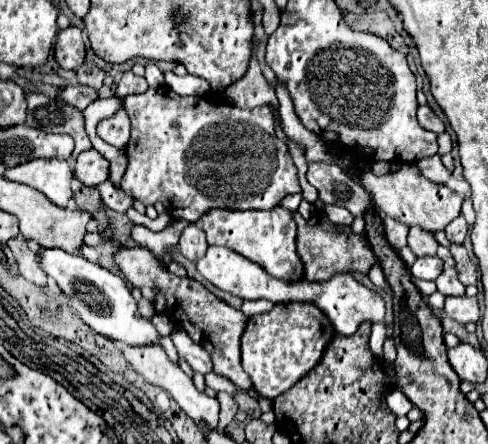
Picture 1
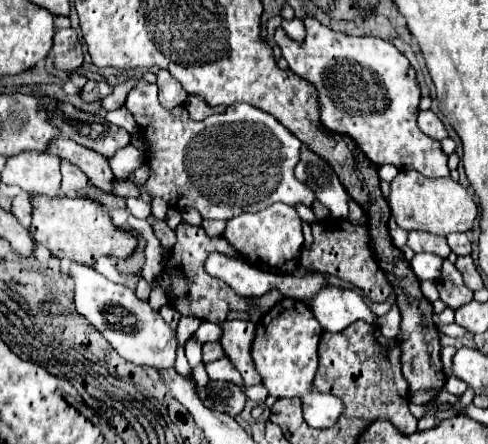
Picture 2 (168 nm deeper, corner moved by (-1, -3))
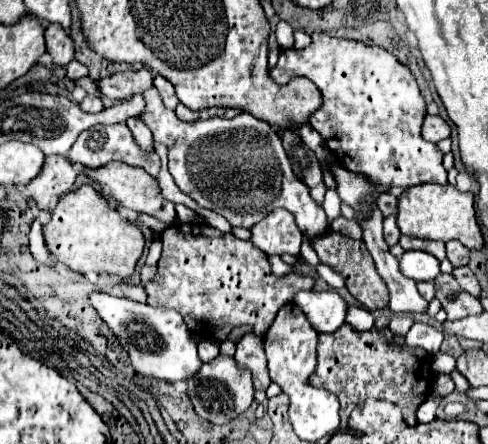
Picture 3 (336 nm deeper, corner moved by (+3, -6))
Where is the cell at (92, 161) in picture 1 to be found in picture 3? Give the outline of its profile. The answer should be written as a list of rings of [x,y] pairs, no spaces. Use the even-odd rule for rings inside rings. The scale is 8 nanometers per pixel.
[[[48,156],[40,174],[32,180],[34,190],[30,196],[38,202],[40,210],[52,210],[59,202],[62,194],[72,190],[74,184],[74,170],[68,158],[64,156]]]

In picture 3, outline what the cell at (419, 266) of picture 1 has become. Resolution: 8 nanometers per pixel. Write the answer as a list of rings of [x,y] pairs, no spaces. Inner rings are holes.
[[[404,252],[400,258],[400,272],[414,282],[428,282],[440,274],[440,262],[426,252]]]

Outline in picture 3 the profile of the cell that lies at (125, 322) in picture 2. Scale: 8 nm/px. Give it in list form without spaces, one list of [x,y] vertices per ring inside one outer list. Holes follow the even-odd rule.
[[[104,292],[92,294],[90,302],[98,310],[100,318],[116,334],[120,344],[126,348],[138,374],[160,378],[166,382],[178,382],[192,378],[200,370],[202,360],[198,356],[198,342],[176,310],[156,308]]]

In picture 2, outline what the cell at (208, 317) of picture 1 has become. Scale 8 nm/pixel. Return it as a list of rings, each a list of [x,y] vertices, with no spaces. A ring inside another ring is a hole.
[[[224,321],[218,323],[222,327],[220,345],[224,347],[226,357],[232,361],[232,365],[240,371],[246,385],[260,385],[260,375],[256,375],[256,369],[252,367],[250,347],[254,339],[254,323],[250,321]]]

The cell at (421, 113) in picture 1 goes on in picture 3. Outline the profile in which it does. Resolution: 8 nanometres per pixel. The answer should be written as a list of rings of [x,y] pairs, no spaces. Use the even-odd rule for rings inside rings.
[[[426,116],[422,126],[422,136],[428,142],[440,142],[444,138],[450,138],[450,126],[440,116]]]

